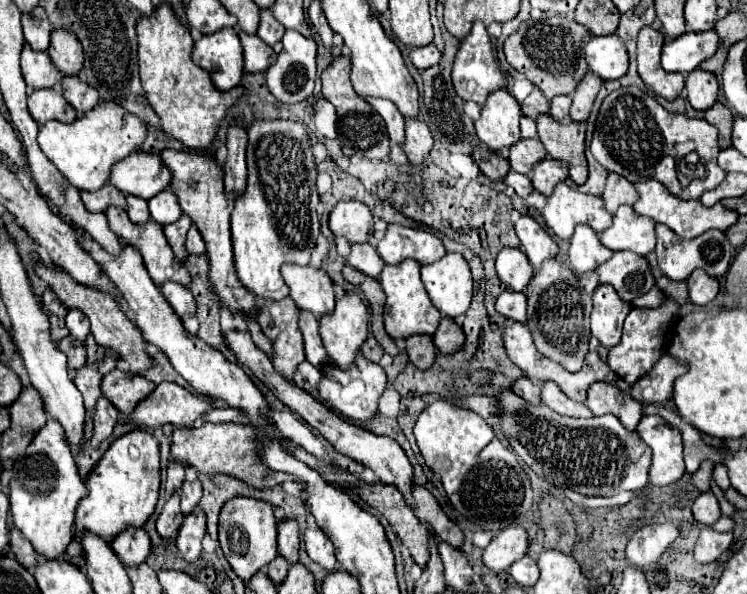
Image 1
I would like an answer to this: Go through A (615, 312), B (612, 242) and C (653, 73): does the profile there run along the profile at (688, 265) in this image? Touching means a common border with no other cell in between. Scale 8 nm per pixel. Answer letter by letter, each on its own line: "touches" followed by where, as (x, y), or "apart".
A: apart
B: touches (655, 236)
C: apart

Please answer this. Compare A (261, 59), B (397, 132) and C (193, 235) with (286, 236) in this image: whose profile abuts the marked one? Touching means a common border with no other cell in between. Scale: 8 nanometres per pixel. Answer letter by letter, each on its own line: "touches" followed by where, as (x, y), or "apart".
A: apart
B: apart
C: apart

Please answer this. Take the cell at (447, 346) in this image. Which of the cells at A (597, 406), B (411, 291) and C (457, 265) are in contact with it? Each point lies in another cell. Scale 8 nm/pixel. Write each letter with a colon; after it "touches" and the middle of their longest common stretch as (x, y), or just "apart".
A: apart
B: touches (438, 326)
C: touches (448, 316)

